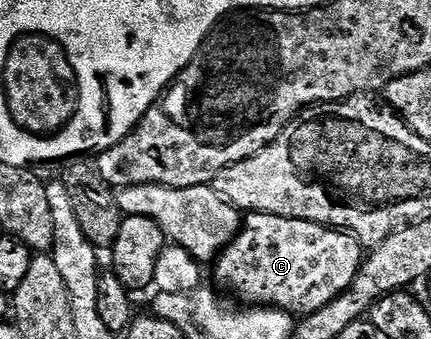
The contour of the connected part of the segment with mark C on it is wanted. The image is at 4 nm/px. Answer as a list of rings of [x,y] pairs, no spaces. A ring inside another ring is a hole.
[[[254,212],[245,215],[242,220],[242,227],[237,232],[236,237],[228,244],[228,247],[220,253],[215,261],[216,276],[229,288],[232,292],[237,292],[242,299],[245,300],[245,305],[248,306],[267,306],[269,308],[279,308],[282,312],[289,314],[311,314],[317,312],[319,308],[324,308],[332,300],[338,299],[340,295],[347,291],[348,287],[354,282],[356,271],[360,269],[362,263],[362,245],[354,236],[349,236],[348,233],[339,231],[335,228],[328,228],[325,224],[315,224],[314,222],[306,222],[305,220],[287,220],[281,216],[271,216],[265,212]]]

